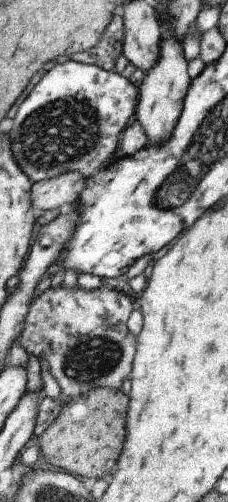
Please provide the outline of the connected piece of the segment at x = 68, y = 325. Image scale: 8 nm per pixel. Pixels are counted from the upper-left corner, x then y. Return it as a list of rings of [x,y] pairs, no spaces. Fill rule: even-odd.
[[[61,285],[49,287],[33,300],[25,329],[19,340],[28,354],[35,354],[47,361],[48,371],[60,386],[65,401],[79,397],[90,389],[100,387],[121,389],[123,381],[133,371],[133,357],[139,345],[138,337],[128,328],[133,309],[135,307],[131,299],[119,291],[100,287],[96,290],[85,290],[78,285],[73,288]]]

